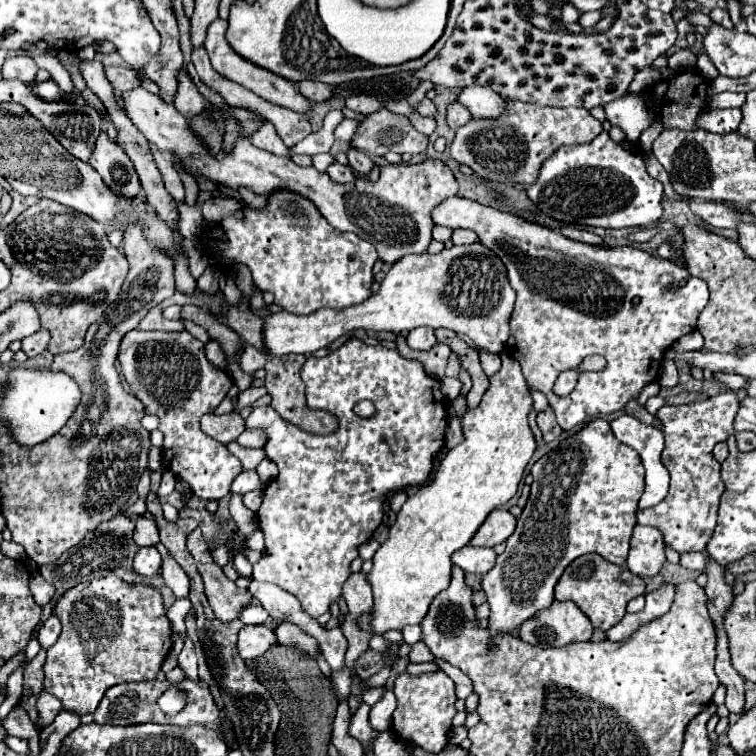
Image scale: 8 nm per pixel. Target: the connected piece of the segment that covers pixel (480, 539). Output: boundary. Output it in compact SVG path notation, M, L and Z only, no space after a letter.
M494 509L490 517L482 523L482 527L476 531L476 535L470 539L470 545L474 547L494 547L498 543L504 543L516 527L516 517L506 509Z

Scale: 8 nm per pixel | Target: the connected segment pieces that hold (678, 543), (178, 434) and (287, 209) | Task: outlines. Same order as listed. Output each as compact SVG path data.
M720 393L706 401L676 407L664 405L656 411L666 441L662 463L670 471L670 491L656 507L638 511L638 523L656 527L662 533L666 547L678 553L704 551L714 533L718 503L725 487L720 479L720 463L712 457L712 447L734 433L732 421L738 405L736 393Z
M134 329L122 337L122 343L118 347L118 361L122 365L122 373L130 385L130 391L144 403L146 413L160 417L158 429L164 433L164 461L174 471L174 475L176 477L180 475L184 481L188 481L192 493L206 501L222 499L224 495L228 495L234 477L242 471L242 465L238 457L230 455L226 445L212 441L206 433L200 431L200 419L202 415L212 413L220 405L220 401L232 387L232 379L228 377L228 373L208 363L204 355L204 343L198 341L194 335L190 335L188 331L166 333L166 331Z
M274 193L268 207L246 207L244 217L224 217L224 239L206 241L222 263L244 263L252 271L256 287L276 295L276 305L294 315L310 315L316 309L346 309L370 297L372 265L378 259L370 241L354 233L342 233L320 217L304 197Z

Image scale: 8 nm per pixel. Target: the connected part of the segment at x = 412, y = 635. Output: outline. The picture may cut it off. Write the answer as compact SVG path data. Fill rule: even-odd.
M410 625L410 627L404 627L402 629L402 635L404 635L404 641L406 643L418 643L418 641L422 641L422 629L420 629L420 625Z

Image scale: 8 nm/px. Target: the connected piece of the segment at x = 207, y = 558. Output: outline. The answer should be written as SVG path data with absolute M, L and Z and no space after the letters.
M194 529L194 533L190 533L188 551L194 557L196 567L204 579L206 597L216 619L220 619L222 623L238 619L242 609L252 601L250 591L236 587L236 583L224 575L222 567L214 563L200 529Z

